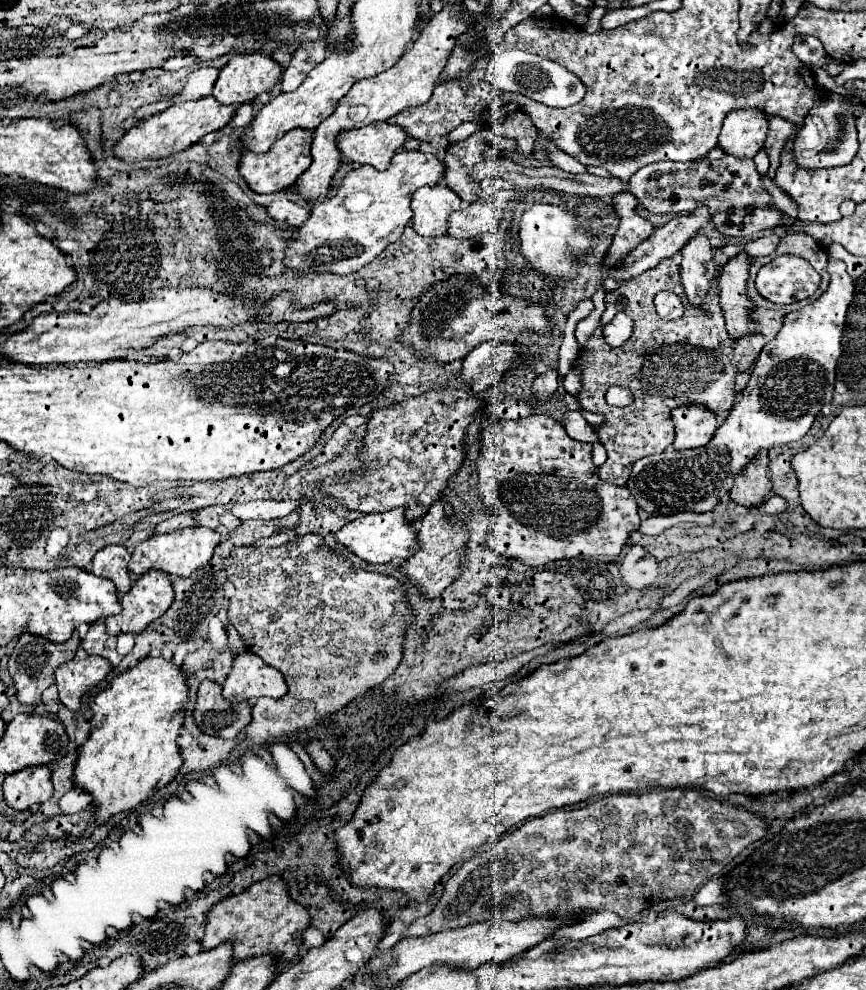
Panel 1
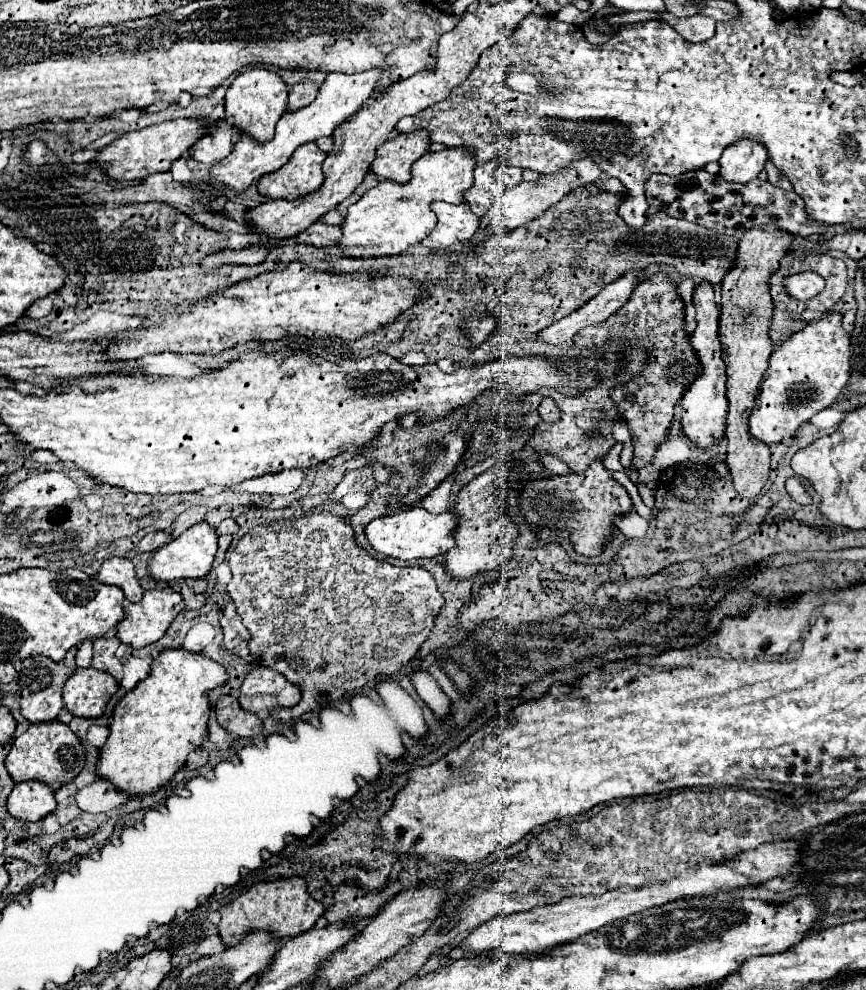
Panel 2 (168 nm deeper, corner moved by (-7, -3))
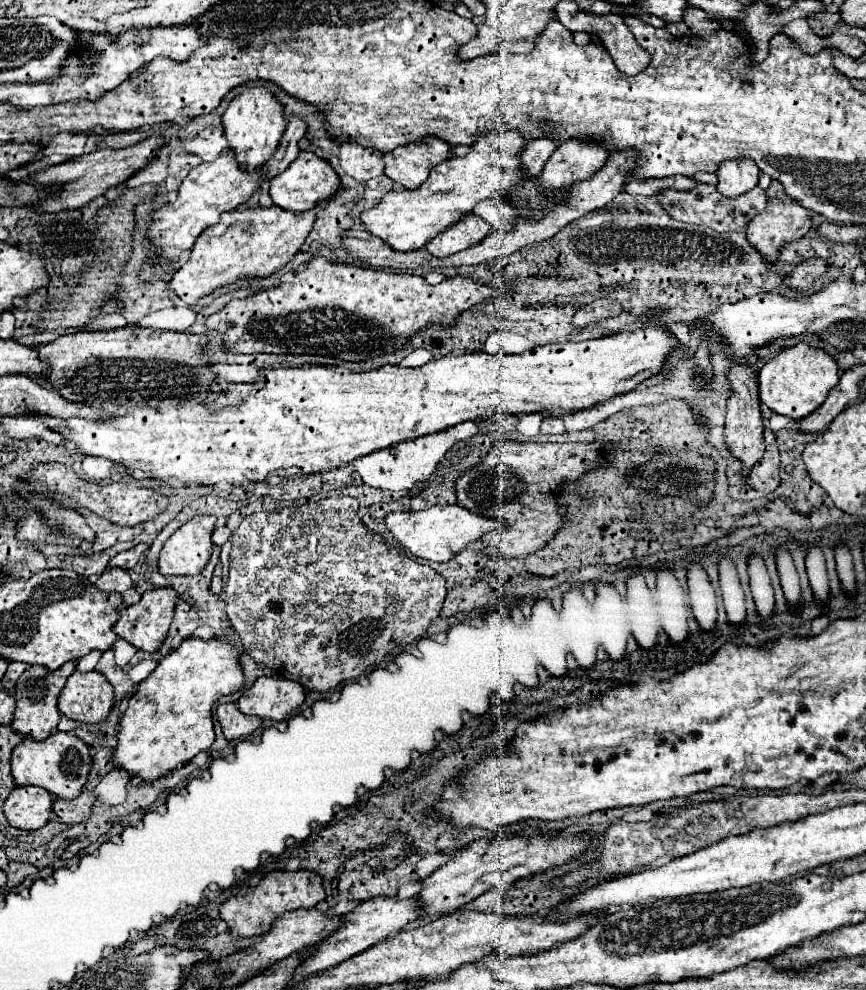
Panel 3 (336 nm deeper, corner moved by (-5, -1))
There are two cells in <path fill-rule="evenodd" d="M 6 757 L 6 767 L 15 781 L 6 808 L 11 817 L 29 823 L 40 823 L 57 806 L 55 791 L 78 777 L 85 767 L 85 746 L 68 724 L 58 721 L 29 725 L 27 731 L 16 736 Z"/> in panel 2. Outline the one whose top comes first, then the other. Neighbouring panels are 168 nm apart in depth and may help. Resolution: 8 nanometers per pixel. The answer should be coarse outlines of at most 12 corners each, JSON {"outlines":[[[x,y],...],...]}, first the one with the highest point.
{"outlines":[[[68,724],[29,725],[6,757],[15,783],[60,788],[85,767]],[[36,780],[16,783],[11,817],[40,823],[56,806],[55,791]]]}

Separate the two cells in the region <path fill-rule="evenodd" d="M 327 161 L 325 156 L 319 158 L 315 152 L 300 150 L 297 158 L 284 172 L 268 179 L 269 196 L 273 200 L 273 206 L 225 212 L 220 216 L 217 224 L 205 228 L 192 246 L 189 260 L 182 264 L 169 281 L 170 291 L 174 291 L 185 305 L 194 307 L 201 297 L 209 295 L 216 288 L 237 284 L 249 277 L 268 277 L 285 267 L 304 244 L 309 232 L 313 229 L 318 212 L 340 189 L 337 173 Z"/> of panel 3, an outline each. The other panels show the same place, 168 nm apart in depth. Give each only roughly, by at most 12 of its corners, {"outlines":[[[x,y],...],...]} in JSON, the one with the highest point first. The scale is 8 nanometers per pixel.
{"outlines":[[[300,150],[268,179],[273,205],[305,212],[340,181],[325,156]],[[327,201],[225,212],[169,281],[194,307],[285,267]]]}

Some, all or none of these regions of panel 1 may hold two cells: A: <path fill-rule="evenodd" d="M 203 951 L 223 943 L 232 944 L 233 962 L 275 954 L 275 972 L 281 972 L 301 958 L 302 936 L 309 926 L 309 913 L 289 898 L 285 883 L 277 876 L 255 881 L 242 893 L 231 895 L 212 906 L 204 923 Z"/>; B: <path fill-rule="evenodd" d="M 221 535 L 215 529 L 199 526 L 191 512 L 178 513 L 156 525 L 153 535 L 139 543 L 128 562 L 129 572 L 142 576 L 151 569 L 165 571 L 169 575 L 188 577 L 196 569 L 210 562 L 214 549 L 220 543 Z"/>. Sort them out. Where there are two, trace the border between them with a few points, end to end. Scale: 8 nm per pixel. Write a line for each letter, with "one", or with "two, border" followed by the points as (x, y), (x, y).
A: one
B: two, border (198, 526), (182, 527), (168, 532), (153, 534)

